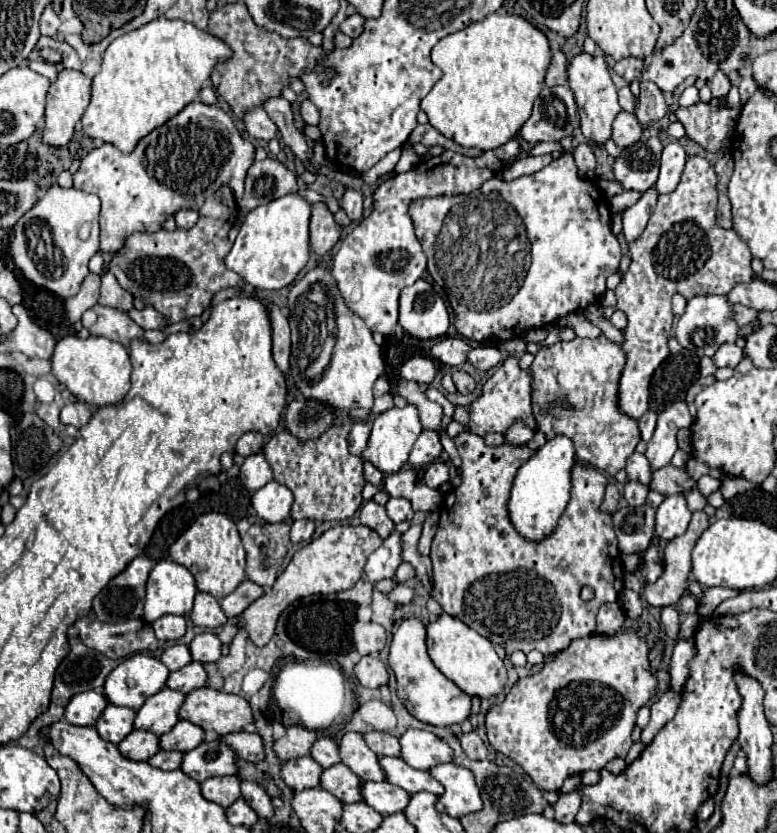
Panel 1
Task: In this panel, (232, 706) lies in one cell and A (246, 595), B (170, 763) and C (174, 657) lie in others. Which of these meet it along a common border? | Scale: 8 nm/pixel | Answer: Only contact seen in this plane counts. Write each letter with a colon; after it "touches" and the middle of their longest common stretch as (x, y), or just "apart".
A: apart
B: apart
C: apart

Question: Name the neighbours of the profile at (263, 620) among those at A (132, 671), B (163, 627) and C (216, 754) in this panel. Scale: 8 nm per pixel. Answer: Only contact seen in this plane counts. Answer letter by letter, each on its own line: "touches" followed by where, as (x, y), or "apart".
A: apart
B: apart
C: apart

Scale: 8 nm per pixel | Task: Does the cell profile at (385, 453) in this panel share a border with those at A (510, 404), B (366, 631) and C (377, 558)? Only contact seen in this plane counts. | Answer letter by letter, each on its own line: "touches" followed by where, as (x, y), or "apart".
A: apart
B: apart
C: apart

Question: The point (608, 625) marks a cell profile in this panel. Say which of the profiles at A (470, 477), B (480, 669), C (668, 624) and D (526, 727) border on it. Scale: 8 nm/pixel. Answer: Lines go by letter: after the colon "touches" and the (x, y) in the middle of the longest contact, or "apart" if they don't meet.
A: touches (598, 611)
B: apart
C: apart
D: touches (612, 633)

